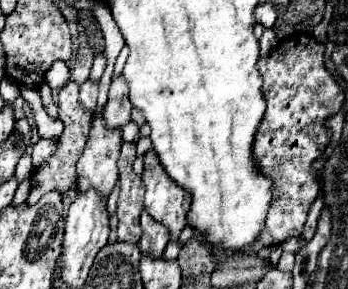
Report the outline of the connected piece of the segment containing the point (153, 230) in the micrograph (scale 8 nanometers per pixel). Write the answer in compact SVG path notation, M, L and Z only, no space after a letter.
M147 211L141 213L141 229L143 229L143 235L139 239L141 253L153 259L159 259L163 255L165 245L169 243L167 241L169 231L165 231L165 227L161 227L161 223L157 223Z

